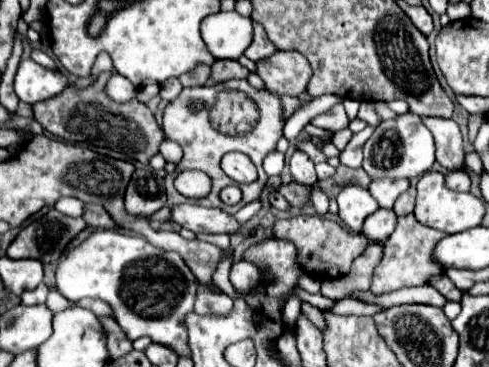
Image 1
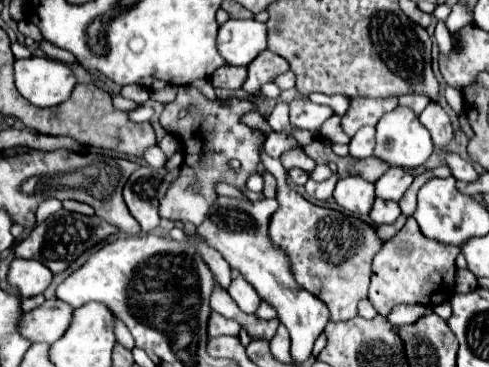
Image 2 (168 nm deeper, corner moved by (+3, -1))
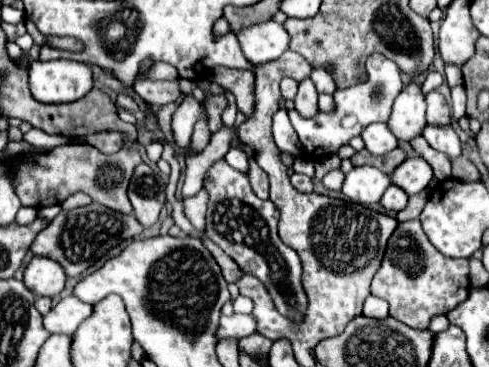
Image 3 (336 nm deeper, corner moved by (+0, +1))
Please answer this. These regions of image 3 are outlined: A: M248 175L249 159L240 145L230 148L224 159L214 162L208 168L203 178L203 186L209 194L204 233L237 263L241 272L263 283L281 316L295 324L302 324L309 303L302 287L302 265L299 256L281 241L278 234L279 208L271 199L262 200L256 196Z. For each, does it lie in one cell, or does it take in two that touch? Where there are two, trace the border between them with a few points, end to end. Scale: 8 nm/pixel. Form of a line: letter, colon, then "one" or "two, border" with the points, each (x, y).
A: two, border (223, 159), (238, 171), (247, 175)

